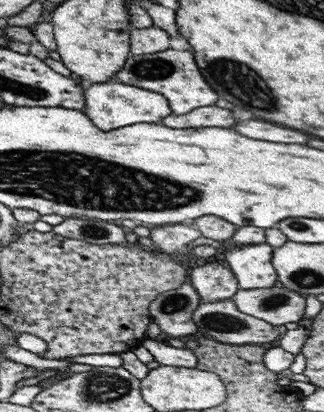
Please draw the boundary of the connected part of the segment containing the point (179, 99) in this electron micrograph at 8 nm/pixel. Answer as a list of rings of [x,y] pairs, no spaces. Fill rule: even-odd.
[[[169,48],[157,53],[130,55],[124,68],[113,77],[113,81],[155,90],[157,93],[162,93],[166,98],[169,97],[168,101],[173,101],[173,103],[168,103],[173,105],[173,113],[189,113],[197,107],[215,105],[215,101],[219,99],[219,95],[207,85],[207,81],[203,79],[201,73],[199,63],[193,61],[191,51]]]

